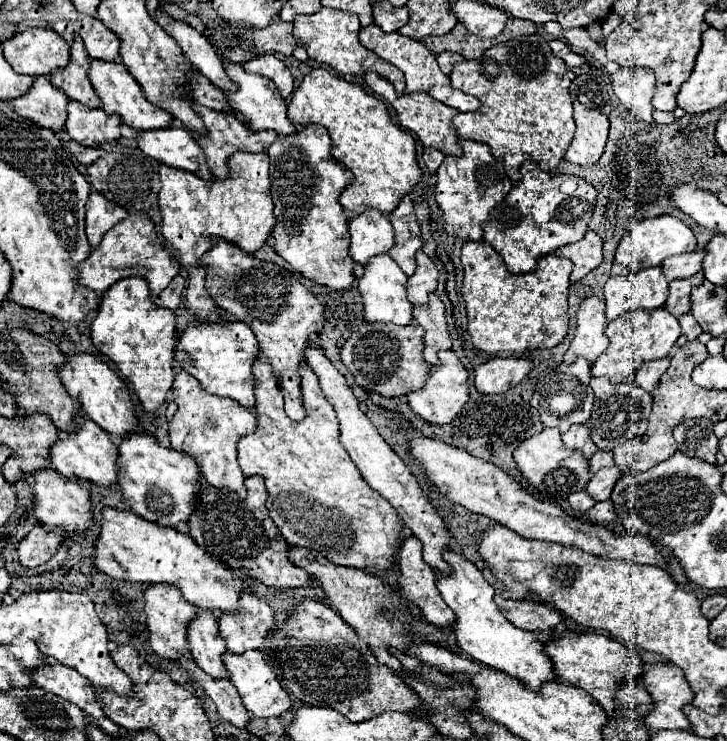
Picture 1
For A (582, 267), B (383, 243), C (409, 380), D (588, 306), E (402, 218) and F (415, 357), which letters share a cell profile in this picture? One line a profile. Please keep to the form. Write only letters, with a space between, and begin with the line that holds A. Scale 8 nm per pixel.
A
B
C F
D
E

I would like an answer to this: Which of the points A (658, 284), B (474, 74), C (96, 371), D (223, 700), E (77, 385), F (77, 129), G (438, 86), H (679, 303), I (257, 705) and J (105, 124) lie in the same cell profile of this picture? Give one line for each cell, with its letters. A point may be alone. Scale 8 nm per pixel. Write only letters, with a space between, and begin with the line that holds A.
A
B
C E
D
F J
G
H
I

